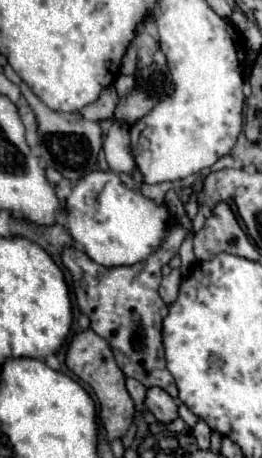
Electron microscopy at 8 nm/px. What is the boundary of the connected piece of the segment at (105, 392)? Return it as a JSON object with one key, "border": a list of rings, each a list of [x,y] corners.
{"border":[[[92,329],[76,333],[68,345],[68,351],[66,351],[66,367],[78,379],[88,383],[92,387],[92,391],[96,393],[98,403],[100,403],[100,421],[102,421],[104,431],[106,431],[106,441],[122,439],[132,423],[132,417],[134,417],[134,401],[126,391],[124,373],[116,365],[108,341],[98,337]]]}

